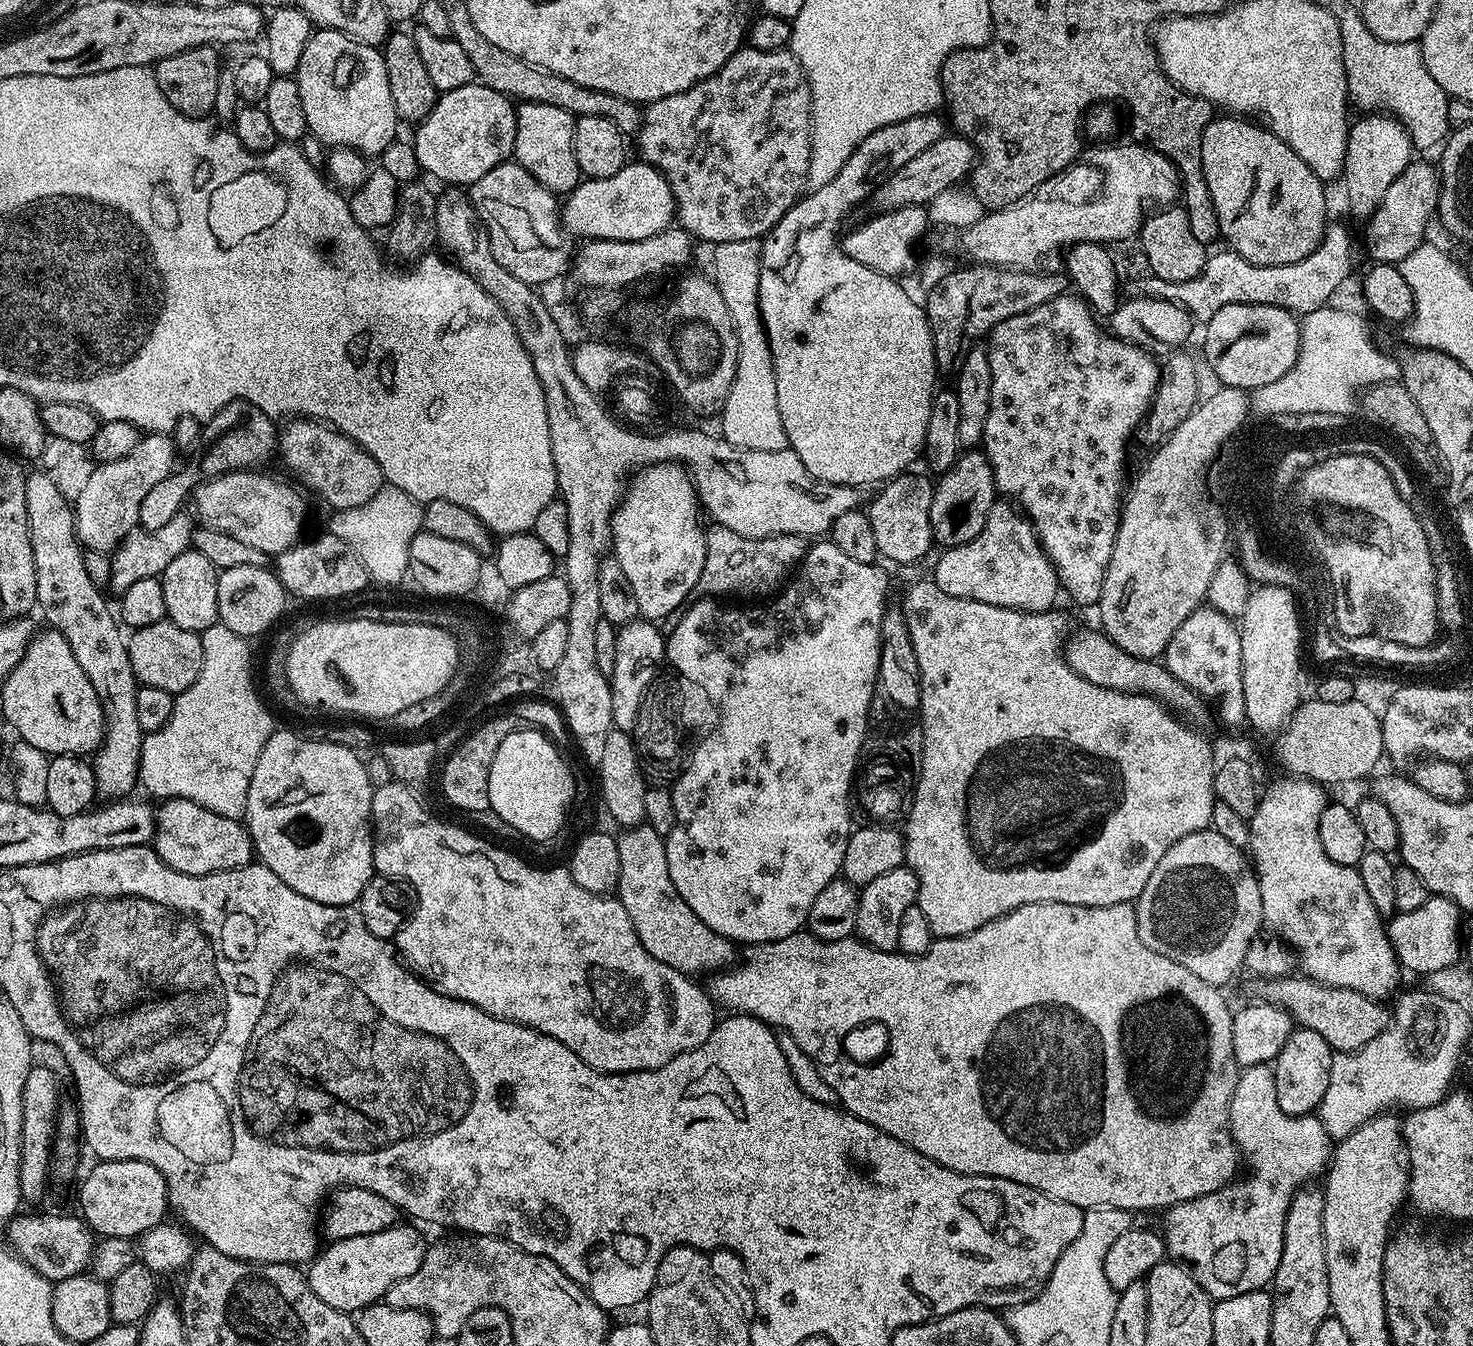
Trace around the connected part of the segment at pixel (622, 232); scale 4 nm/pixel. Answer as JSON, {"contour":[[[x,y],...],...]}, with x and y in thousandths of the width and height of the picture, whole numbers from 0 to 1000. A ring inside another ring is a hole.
{"contour":[[[424,120],[422,126],[420,126],[420,129],[414,129],[414,132],[394,133],[394,137],[389,143],[385,143],[384,149],[386,149],[384,152],[382,149],[380,162],[383,172],[386,173],[386,176],[396,175],[395,177],[397,179],[435,178],[447,174],[450,169],[453,169],[457,166],[460,154],[453,132],[444,123],[438,120],[432,121]]]}

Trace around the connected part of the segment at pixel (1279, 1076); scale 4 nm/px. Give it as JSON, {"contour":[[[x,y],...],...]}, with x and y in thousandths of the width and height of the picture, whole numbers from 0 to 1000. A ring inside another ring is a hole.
{"contour":[[[883,763],[875,766],[874,771],[865,788],[866,818],[872,829],[882,831],[895,824],[903,804],[905,784],[904,778],[900,771],[897,771],[897,768],[892,768],[892,765]]]}

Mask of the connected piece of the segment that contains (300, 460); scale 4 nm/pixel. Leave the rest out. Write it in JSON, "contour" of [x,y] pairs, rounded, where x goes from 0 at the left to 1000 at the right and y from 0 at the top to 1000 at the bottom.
{"contour":[[[198,311],[195,313],[196,319],[191,320],[189,324],[189,339],[193,341],[193,345],[207,360],[212,363],[221,374],[223,378],[244,377],[251,373],[258,363],[261,362],[262,357],[257,343],[250,335],[240,329],[227,318],[217,313],[208,311]]]}

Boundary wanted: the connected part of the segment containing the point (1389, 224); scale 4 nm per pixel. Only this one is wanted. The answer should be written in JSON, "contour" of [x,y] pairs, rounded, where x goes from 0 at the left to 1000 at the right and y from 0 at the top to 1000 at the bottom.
{"contour":[[[964,117],[959,118],[958,122],[944,135],[944,141],[941,141],[941,147],[933,156],[931,160],[928,161],[929,166],[929,187],[932,194],[938,196],[948,196],[967,181],[967,172],[969,166],[974,163],[978,150],[978,129],[974,121],[969,122]]]}

